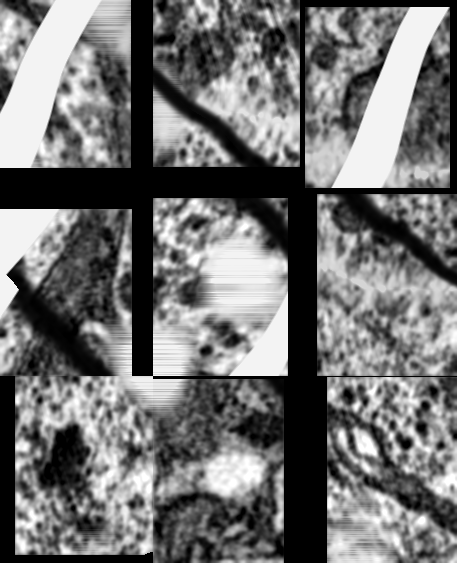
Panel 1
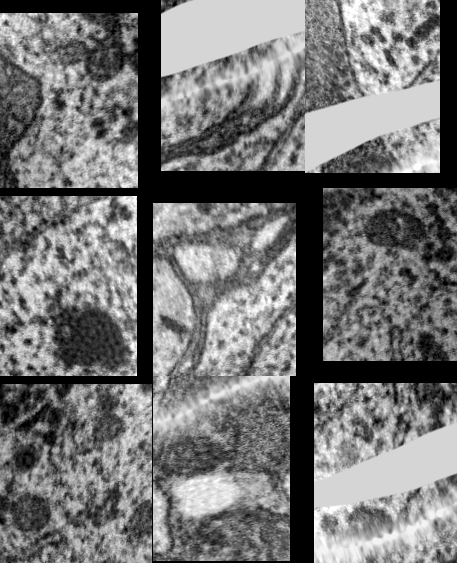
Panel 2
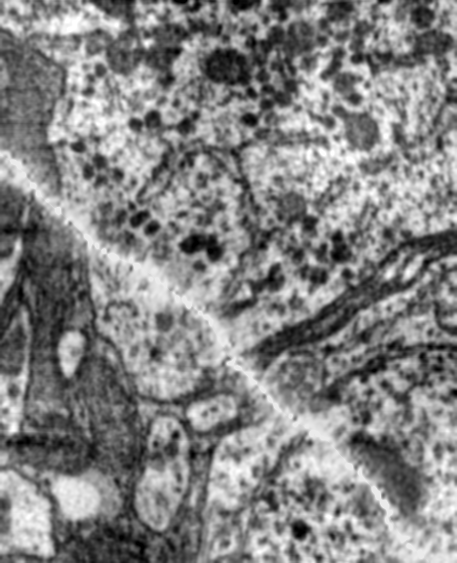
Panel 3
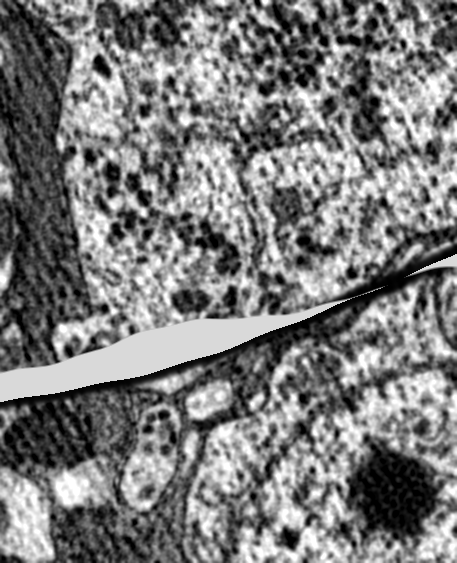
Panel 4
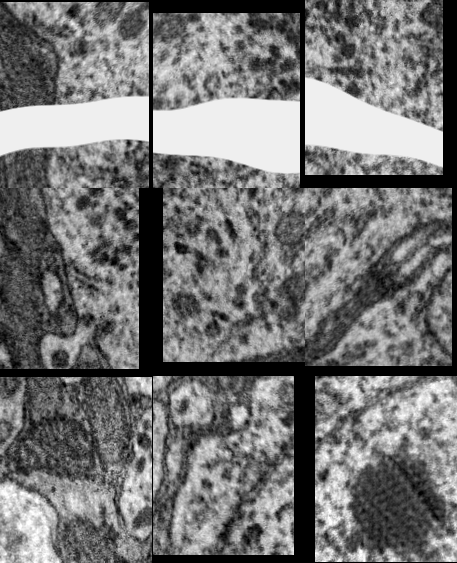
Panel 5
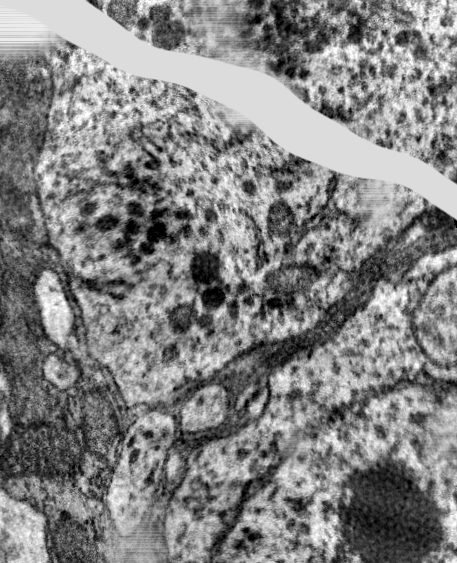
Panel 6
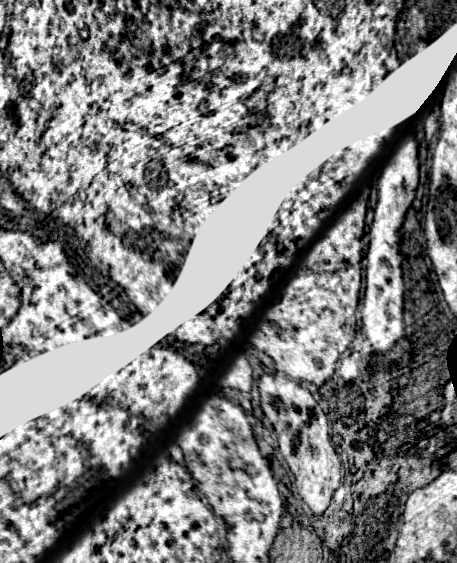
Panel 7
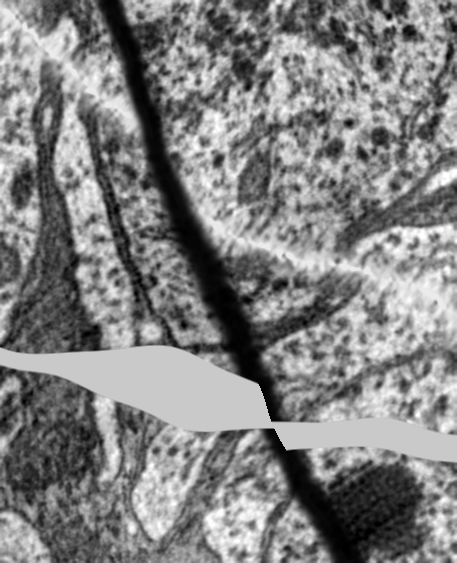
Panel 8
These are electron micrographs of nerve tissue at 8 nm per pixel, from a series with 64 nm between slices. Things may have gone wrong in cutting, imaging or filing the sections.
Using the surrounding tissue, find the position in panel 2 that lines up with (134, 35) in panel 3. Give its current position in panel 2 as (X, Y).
(117, 39)

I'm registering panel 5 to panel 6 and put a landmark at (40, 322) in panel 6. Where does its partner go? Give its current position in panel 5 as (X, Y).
(40, 307)

